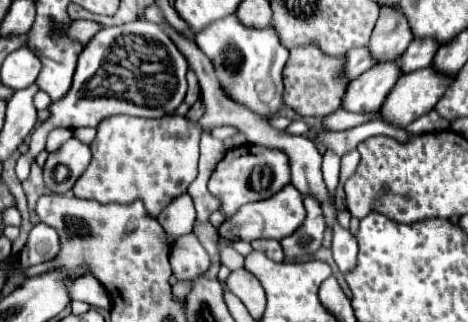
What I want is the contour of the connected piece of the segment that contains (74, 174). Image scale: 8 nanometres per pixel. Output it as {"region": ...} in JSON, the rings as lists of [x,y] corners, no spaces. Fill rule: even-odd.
{"region":[[[71,137],[69,141],[65,141],[57,151],[49,153],[45,169],[43,169],[43,177],[45,177],[45,185],[53,191],[53,193],[67,193],[71,191],[73,183],[79,179],[79,175],[85,171],[85,167],[91,161],[91,151],[89,145],[81,143],[79,139]],[[57,165],[65,165],[69,169],[69,177],[65,181],[55,181],[55,169]]]}

